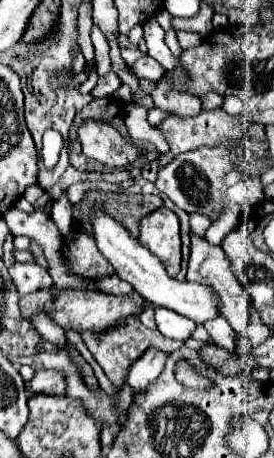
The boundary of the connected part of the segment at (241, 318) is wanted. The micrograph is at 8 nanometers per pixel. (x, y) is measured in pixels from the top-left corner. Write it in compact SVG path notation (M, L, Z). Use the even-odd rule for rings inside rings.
M190 232L192 238L192 248L190 248L190 262L188 262L188 274L186 280L190 282L202 282L212 286L218 296L220 296L220 304L224 304L224 318L228 320L228 324L234 328L234 332L238 334L246 334L246 326L248 326L248 294L246 290L238 284L238 280L234 278L234 274L230 272L230 262L222 250L222 246L214 246L210 244L206 238Z

